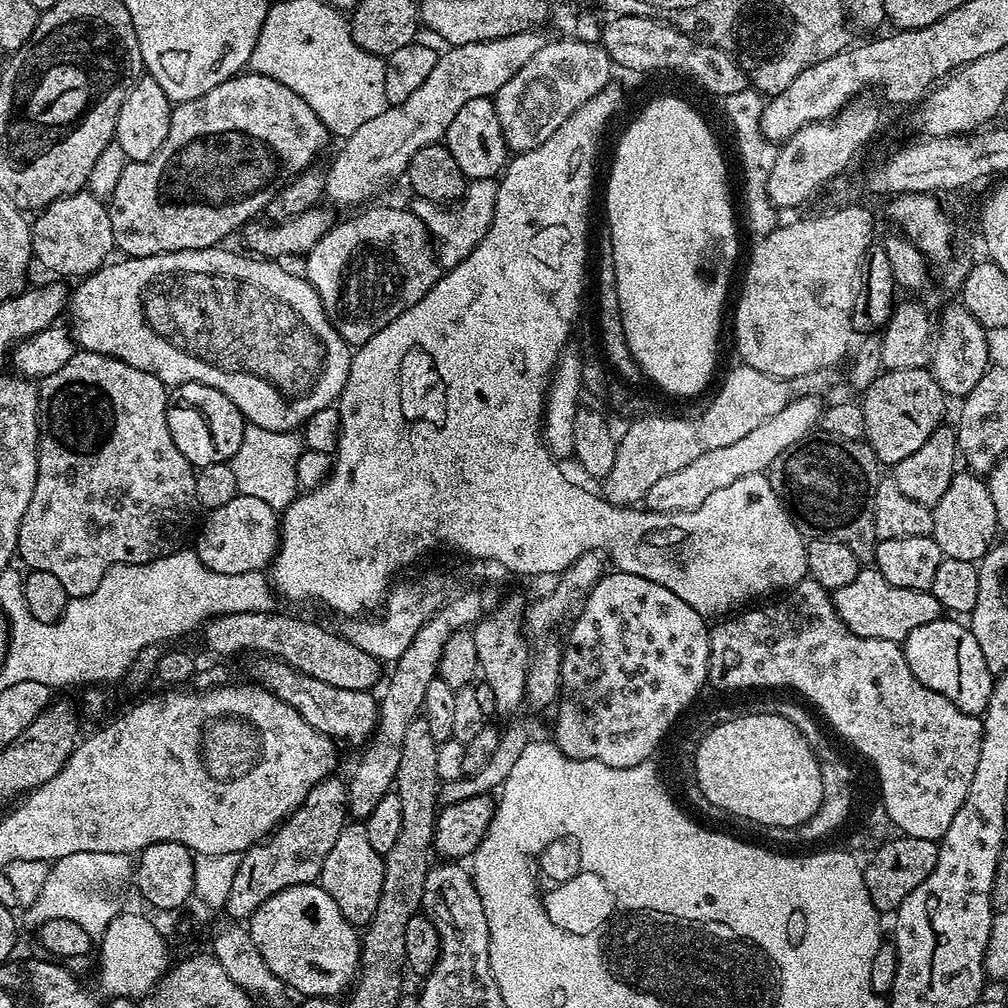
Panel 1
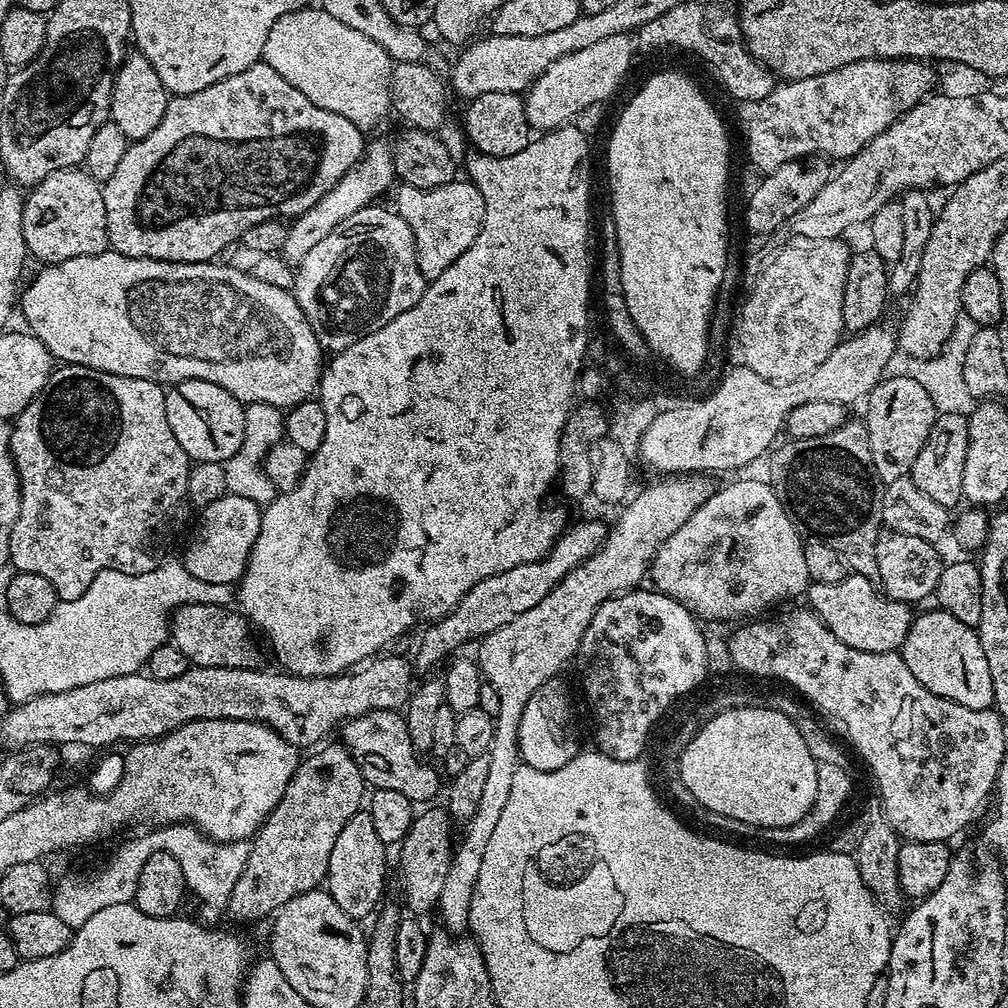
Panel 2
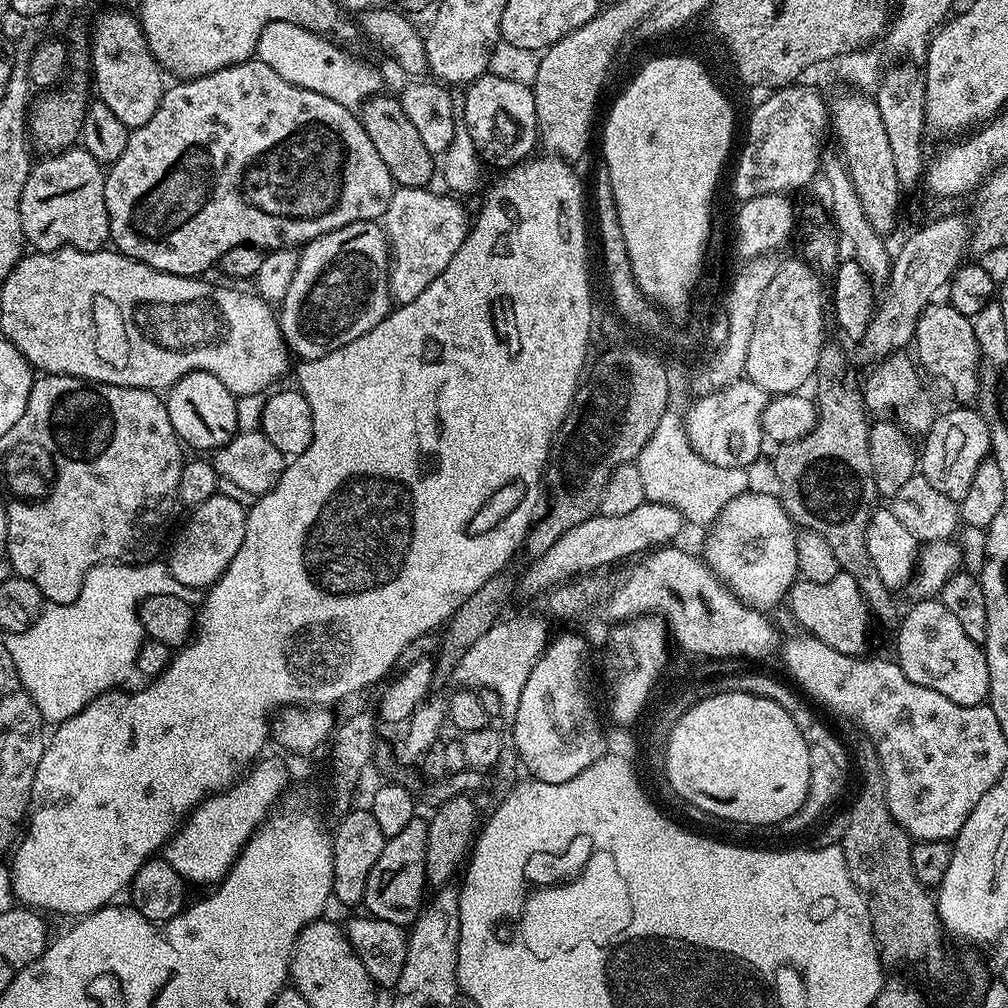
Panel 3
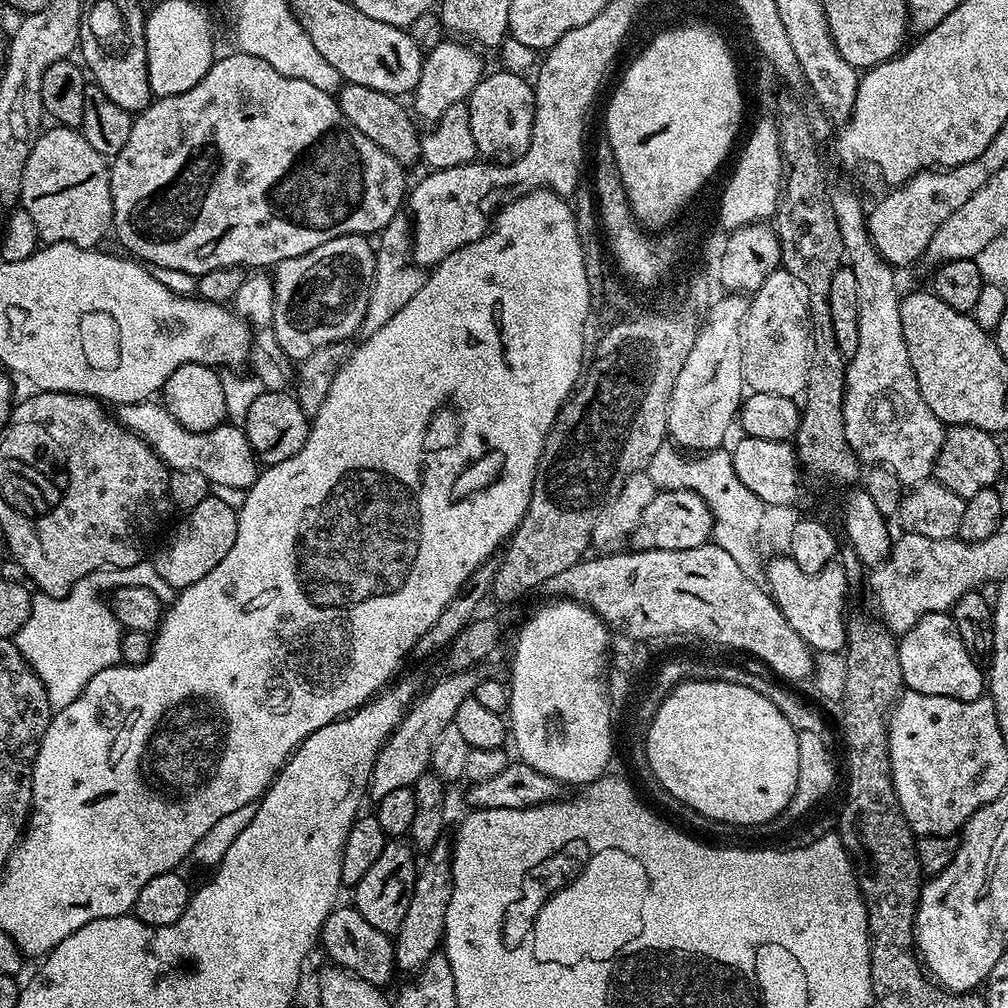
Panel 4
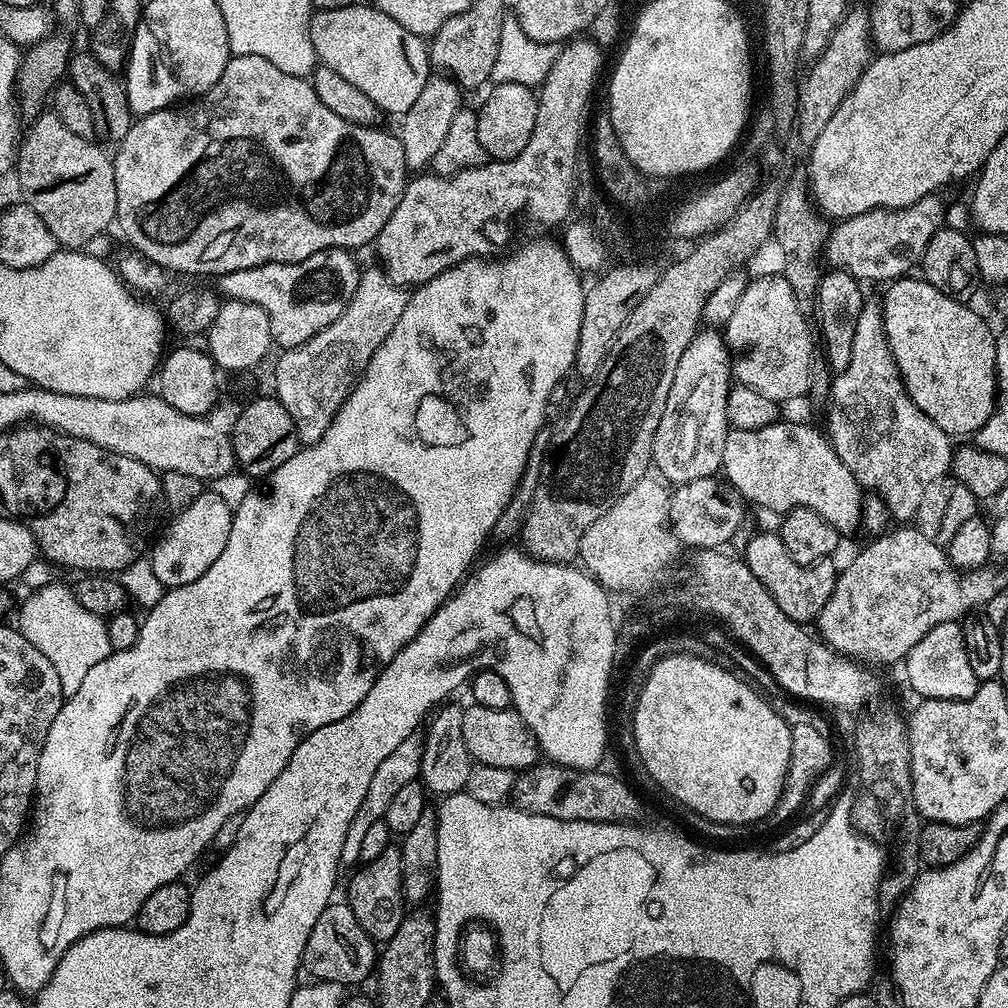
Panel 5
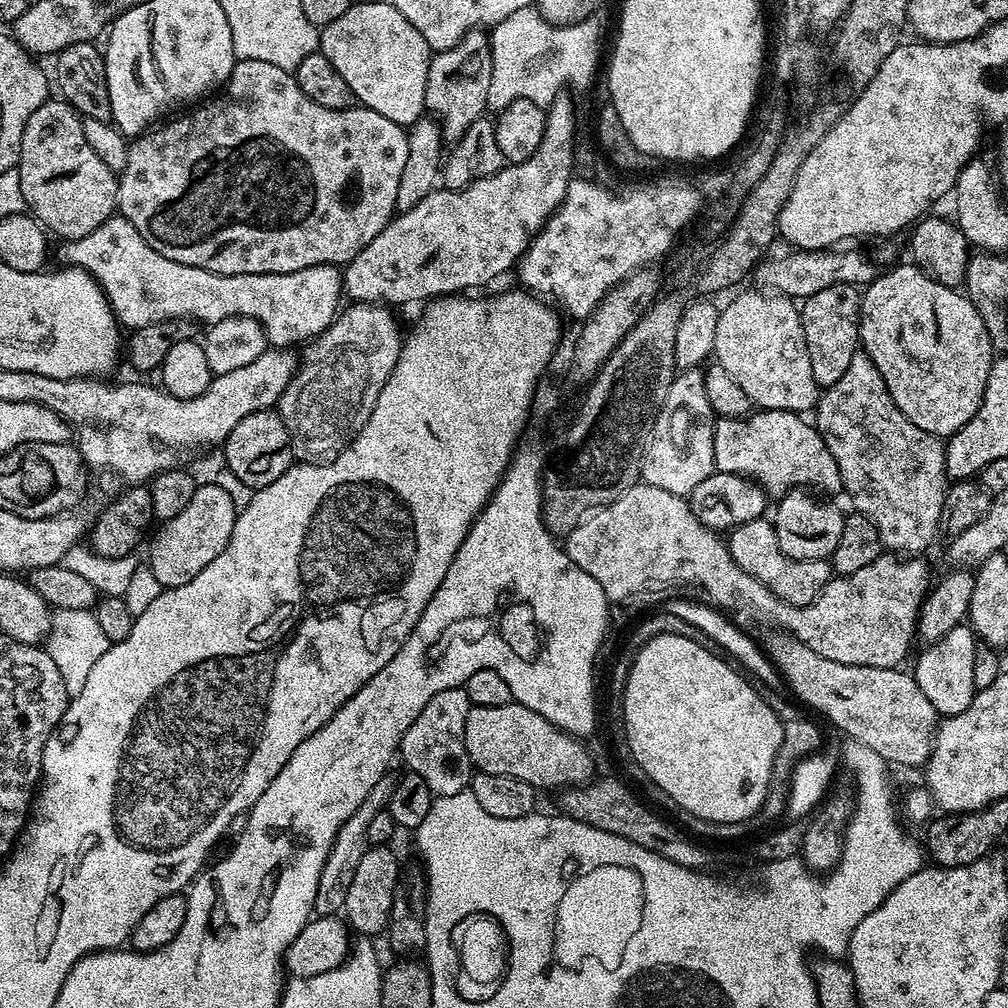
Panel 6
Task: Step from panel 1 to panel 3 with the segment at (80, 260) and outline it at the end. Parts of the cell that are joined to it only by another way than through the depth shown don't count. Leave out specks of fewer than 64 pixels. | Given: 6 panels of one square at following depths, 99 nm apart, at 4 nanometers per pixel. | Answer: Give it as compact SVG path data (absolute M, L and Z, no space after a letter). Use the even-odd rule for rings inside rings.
M73 146L37 159L26 178L26 190L22 190L20 203L25 241L38 252L56 252L60 248L76 248L79 252L101 251L110 240L104 197L105 175L105 169L83 146Z

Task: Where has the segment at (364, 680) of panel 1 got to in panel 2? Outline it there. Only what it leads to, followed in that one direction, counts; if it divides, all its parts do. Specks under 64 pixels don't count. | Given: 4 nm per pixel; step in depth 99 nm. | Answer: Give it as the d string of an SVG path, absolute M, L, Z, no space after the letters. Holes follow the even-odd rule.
M188 603L175 609L169 617L171 643L186 656L193 667L261 669L263 656L252 642L252 627L241 611L212 603Z

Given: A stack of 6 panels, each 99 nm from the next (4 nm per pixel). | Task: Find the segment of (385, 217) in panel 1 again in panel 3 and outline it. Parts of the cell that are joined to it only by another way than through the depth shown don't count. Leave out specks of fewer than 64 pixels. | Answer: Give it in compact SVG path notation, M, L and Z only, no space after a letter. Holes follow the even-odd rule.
M363 220L308 241L299 249L299 254L298 270L294 270L290 290L286 290L286 298L278 305L278 319L284 343L289 349L295 355L297 352L301 361L315 362L346 346L346 342L362 338L362 334L374 330L374 326L378 326L378 322L385 320L392 311L394 301L388 285L388 236L377 221Z

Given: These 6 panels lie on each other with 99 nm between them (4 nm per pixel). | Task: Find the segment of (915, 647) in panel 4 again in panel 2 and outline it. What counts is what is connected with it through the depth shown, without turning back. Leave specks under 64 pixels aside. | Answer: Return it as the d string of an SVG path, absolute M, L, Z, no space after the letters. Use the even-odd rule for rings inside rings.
M943 610L924 612L913 619L910 630L904 639L902 655L906 666L910 666L910 674L926 686L934 694L946 698L950 702L958 702L958 706L970 706L970 710L992 708L994 698L994 682L990 678L990 666L986 662L986 654L982 651L979 631L970 625L963 625L954 616Z

